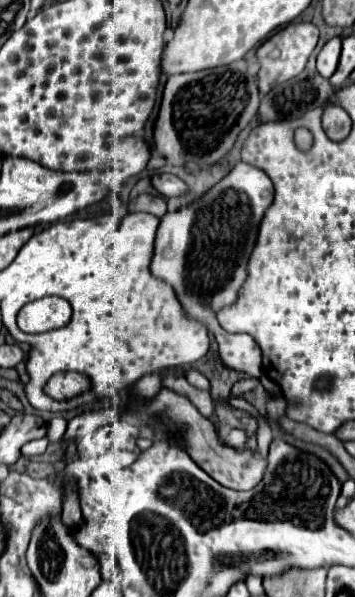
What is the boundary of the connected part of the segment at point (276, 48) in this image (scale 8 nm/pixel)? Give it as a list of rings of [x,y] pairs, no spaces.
[[[291,23],[285,29],[277,31],[273,37],[269,37],[259,49],[257,49],[257,61],[259,61],[259,73],[257,73],[257,83],[259,83],[259,93],[267,95],[275,85],[297,77],[313,53],[317,45],[319,29],[313,23]]]

